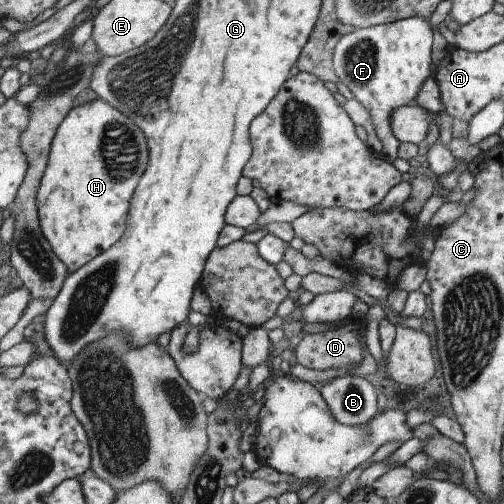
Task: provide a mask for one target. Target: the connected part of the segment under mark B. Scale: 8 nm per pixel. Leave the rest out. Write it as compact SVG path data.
M338 374L318 388L333 418L343 426L357 428L378 412L375 389L365 377Z

